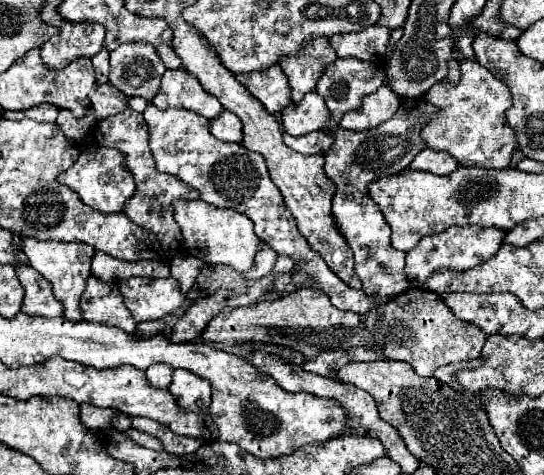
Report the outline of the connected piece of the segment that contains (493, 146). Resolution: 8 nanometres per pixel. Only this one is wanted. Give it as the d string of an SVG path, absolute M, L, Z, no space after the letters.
M476 60L460 62L460 80L456 84L440 80L428 94L426 102L436 108L436 112L426 114L426 124L422 126L422 140L426 148L448 152L462 166L484 166L484 168L508 168L512 152L516 150L514 132L506 126L506 110L512 106L512 94L490 70L478 66Z

